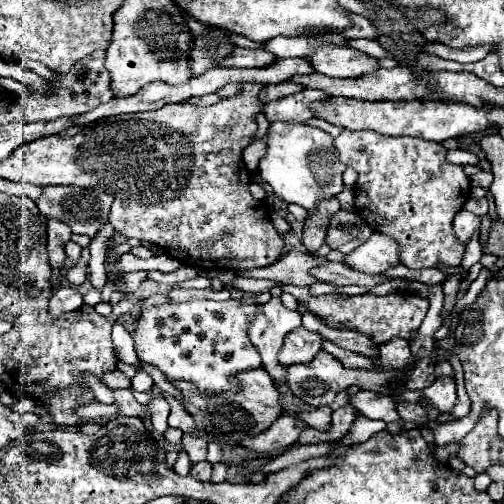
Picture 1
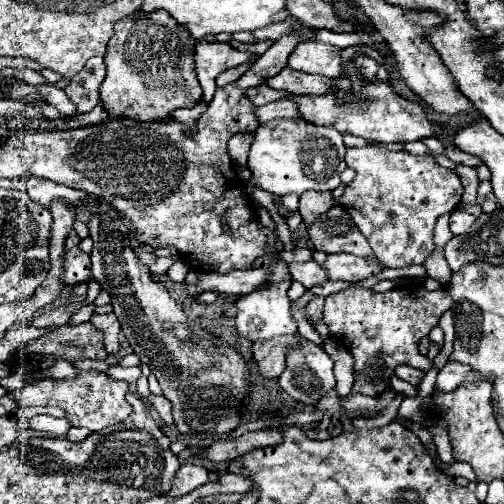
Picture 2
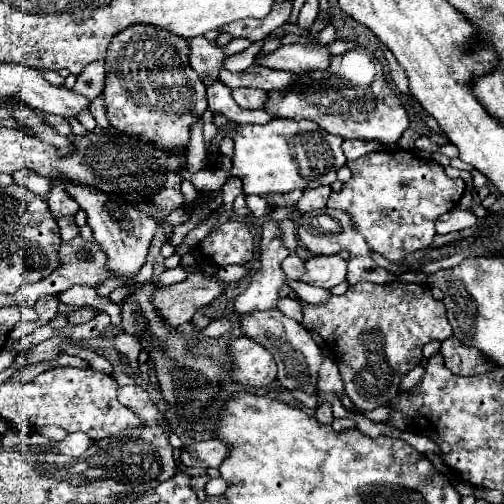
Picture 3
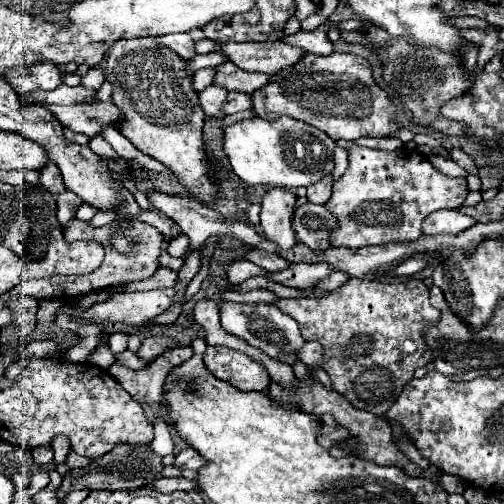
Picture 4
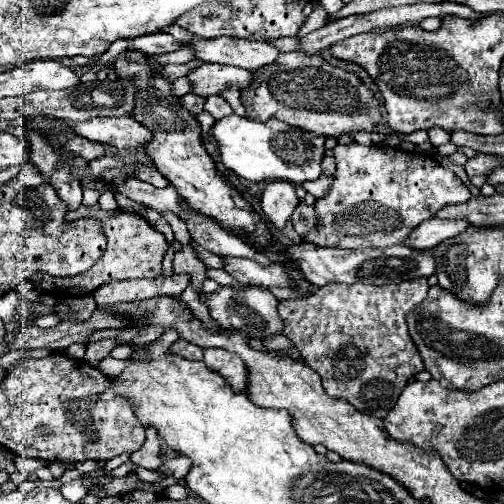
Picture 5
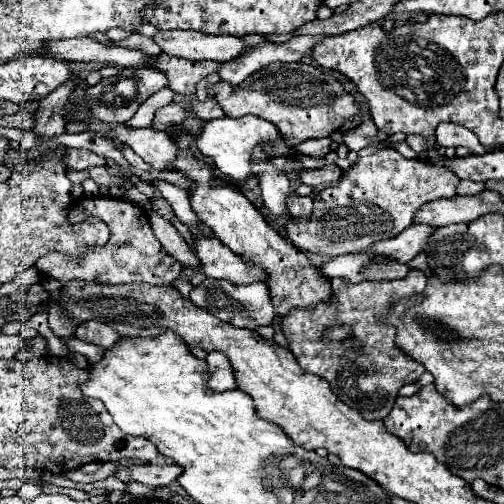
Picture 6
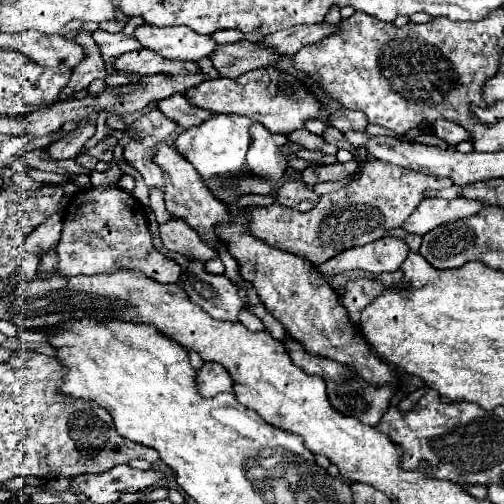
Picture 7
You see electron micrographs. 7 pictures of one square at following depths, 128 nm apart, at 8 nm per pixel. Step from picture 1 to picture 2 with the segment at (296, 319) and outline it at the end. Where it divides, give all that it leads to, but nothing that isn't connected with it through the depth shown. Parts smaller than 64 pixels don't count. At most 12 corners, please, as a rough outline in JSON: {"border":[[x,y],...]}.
{"border":[[288,264],[236,300],[236,330],[250,342],[296,334]]}

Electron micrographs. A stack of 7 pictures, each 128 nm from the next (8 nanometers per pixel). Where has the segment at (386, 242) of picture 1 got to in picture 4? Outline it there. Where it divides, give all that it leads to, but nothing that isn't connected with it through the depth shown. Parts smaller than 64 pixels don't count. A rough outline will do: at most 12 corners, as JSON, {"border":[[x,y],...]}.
{"border":[[290,264],[268,280],[310,288],[332,272],[328,264]]}

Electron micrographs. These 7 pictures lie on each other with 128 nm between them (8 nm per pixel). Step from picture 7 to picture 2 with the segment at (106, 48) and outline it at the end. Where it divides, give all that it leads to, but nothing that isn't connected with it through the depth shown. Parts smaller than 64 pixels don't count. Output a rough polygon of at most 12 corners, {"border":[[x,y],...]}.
{"border":[[196,42],[194,72],[210,104],[216,76],[250,60],[228,42]]}

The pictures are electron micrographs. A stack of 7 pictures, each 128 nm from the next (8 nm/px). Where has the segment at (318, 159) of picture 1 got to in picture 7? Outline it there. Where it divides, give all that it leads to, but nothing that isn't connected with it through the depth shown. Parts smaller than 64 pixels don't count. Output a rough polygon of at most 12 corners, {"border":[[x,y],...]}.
{"border":[[212,114],[176,138],[204,180],[240,172],[248,116]]}

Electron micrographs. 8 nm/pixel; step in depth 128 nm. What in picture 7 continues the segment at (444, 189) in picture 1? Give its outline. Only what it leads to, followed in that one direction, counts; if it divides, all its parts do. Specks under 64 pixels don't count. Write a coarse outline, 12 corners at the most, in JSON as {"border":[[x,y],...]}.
{"border":[[382,160],[310,212],[244,208],[252,236],[320,266],[450,188]]}

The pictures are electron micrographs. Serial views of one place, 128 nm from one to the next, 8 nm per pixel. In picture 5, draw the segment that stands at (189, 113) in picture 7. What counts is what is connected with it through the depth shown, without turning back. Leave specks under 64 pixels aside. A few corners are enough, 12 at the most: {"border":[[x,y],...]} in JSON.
{"border":[[208,96],[204,110],[216,120],[232,114],[222,96]]}

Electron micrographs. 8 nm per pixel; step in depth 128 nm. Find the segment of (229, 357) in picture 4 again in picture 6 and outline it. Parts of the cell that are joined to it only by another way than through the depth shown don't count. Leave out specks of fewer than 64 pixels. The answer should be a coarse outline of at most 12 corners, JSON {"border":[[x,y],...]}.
{"border":[[222,352],[206,358],[214,392],[234,390],[234,370]]}

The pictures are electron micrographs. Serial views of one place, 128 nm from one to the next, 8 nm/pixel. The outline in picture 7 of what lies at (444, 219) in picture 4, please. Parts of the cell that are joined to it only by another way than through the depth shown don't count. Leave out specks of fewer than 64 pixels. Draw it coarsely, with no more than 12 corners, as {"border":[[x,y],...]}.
{"border":[[398,238],[340,252],[316,270],[330,278],[348,270],[394,272],[410,250]]}

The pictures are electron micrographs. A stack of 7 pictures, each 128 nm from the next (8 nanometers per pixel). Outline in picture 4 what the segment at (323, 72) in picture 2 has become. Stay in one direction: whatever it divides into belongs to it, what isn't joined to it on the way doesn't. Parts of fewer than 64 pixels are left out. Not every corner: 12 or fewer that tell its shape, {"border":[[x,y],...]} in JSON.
{"border":[[224,42],[214,50],[242,70],[274,74],[304,56],[284,42]]}

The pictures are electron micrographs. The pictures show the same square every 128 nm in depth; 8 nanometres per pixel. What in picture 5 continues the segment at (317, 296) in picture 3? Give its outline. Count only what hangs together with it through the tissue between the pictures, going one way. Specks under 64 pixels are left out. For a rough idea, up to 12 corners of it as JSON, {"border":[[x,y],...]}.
{"border":[[196,244],[190,245],[207,268],[220,269],[224,263],[214,255]]}

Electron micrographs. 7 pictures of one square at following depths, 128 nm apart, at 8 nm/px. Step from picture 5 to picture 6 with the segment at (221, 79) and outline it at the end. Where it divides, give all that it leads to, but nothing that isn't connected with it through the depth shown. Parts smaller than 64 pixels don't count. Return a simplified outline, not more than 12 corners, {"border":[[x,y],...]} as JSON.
{"border":[[150,56],[148,68],[168,76],[168,88],[192,96],[196,82],[220,70],[218,62]]}

